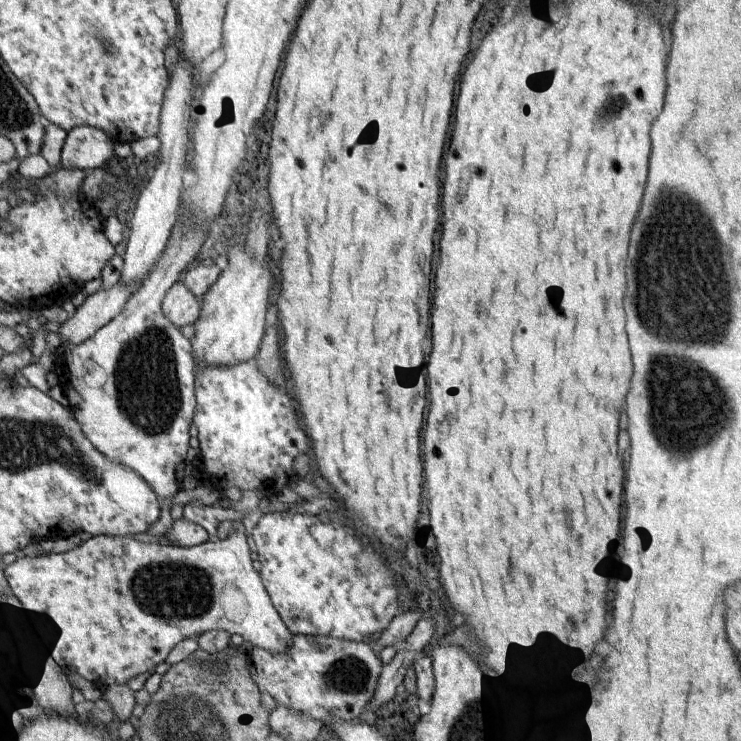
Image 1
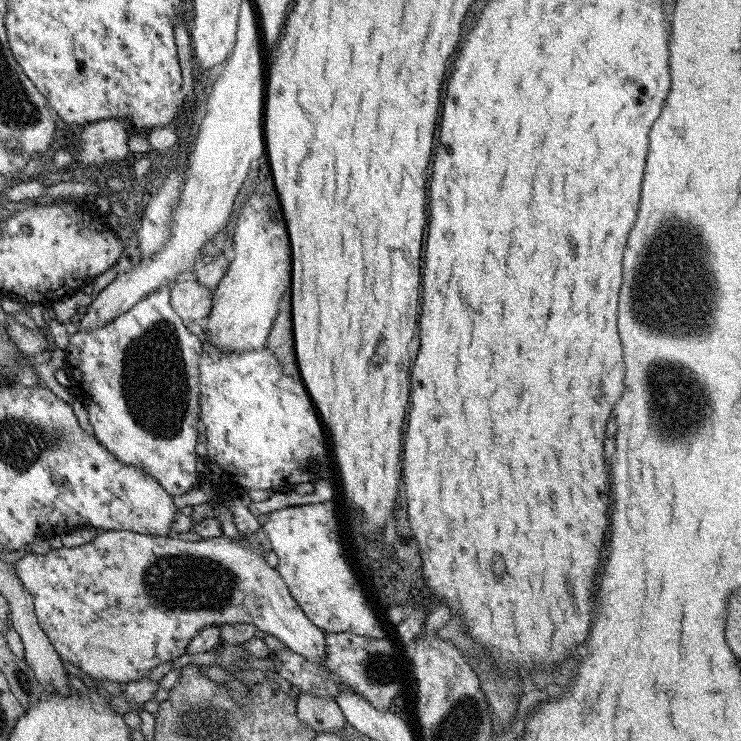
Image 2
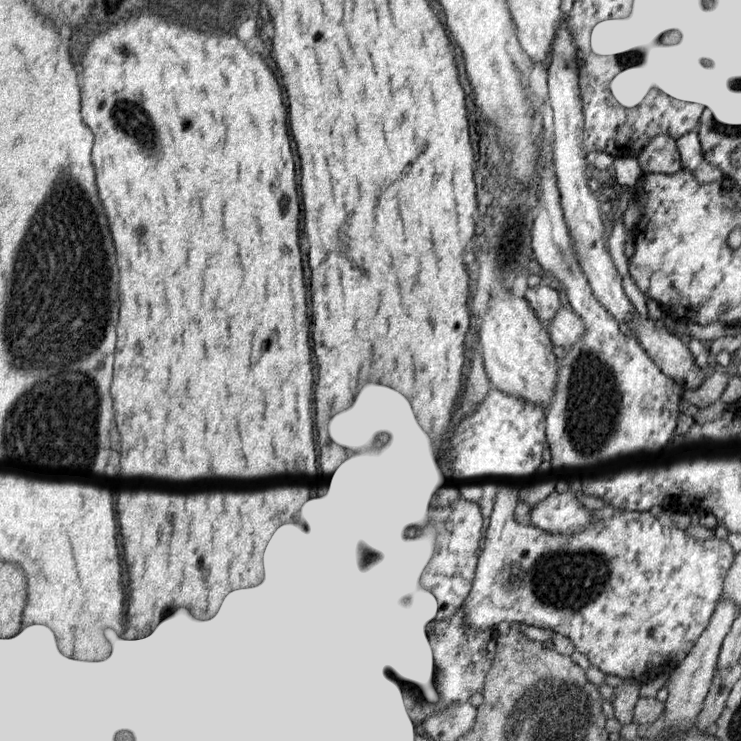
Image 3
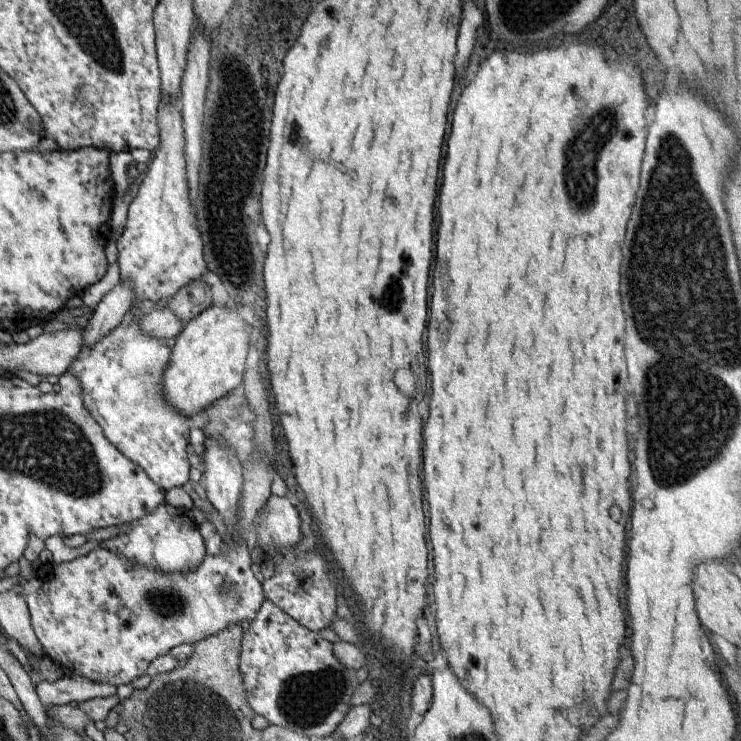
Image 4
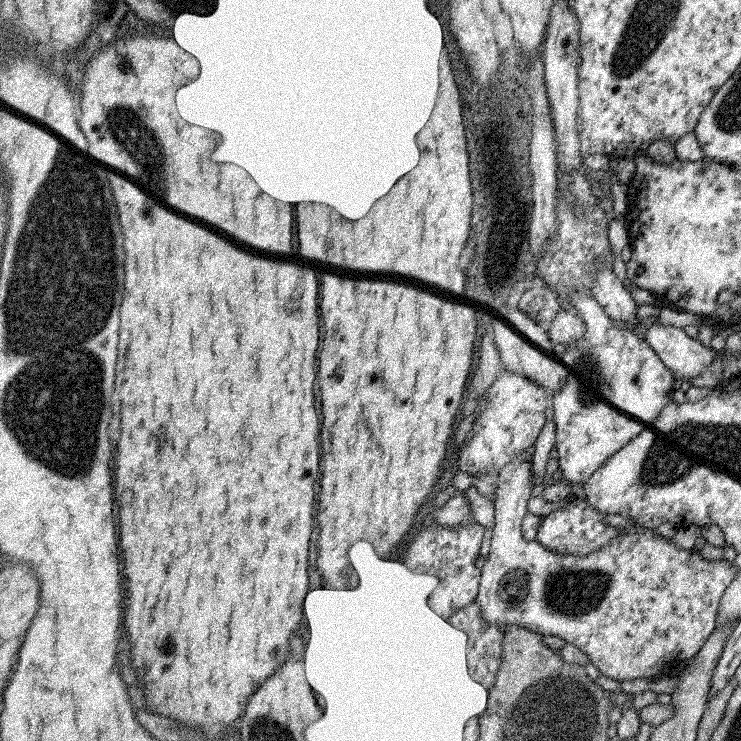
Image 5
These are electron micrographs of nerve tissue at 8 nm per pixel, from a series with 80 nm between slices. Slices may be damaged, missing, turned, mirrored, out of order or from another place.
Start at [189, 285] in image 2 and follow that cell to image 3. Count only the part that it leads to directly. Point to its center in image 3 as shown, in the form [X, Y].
[565, 328]

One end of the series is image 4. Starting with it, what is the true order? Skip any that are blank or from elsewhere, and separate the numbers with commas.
4, 5, 3, 1, 2

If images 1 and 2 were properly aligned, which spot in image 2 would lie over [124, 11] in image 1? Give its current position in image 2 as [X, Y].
[139, 7]

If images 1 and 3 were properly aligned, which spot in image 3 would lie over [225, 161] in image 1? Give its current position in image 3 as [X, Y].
[515, 171]

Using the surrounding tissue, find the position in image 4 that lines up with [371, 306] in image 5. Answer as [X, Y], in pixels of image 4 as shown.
[377, 322]

